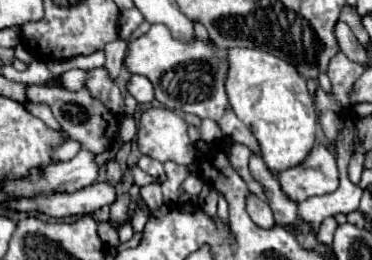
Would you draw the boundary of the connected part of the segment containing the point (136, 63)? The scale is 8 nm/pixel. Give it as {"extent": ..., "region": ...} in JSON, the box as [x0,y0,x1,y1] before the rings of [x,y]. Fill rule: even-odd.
{"extent":[125,24,259,154],"region":[[[153,24],[147,34],[129,42],[125,64],[131,74],[143,74],[151,80],[155,88],[155,98],[175,112],[195,114],[199,118],[211,118],[223,130],[223,136],[231,142],[245,144],[251,152],[259,154],[259,146],[255,136],[247,130],[247,126],[235,116],[229,106],[225,80],[227,80],[227,52],[221,50],[213,40],[205,42],[199,36],[191,40],[175,40],[171,30],[165,24]]]}

